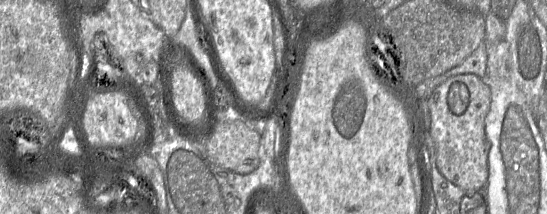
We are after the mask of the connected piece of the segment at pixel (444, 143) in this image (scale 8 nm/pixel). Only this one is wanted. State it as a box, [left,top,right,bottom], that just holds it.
[428,74,490,190]

